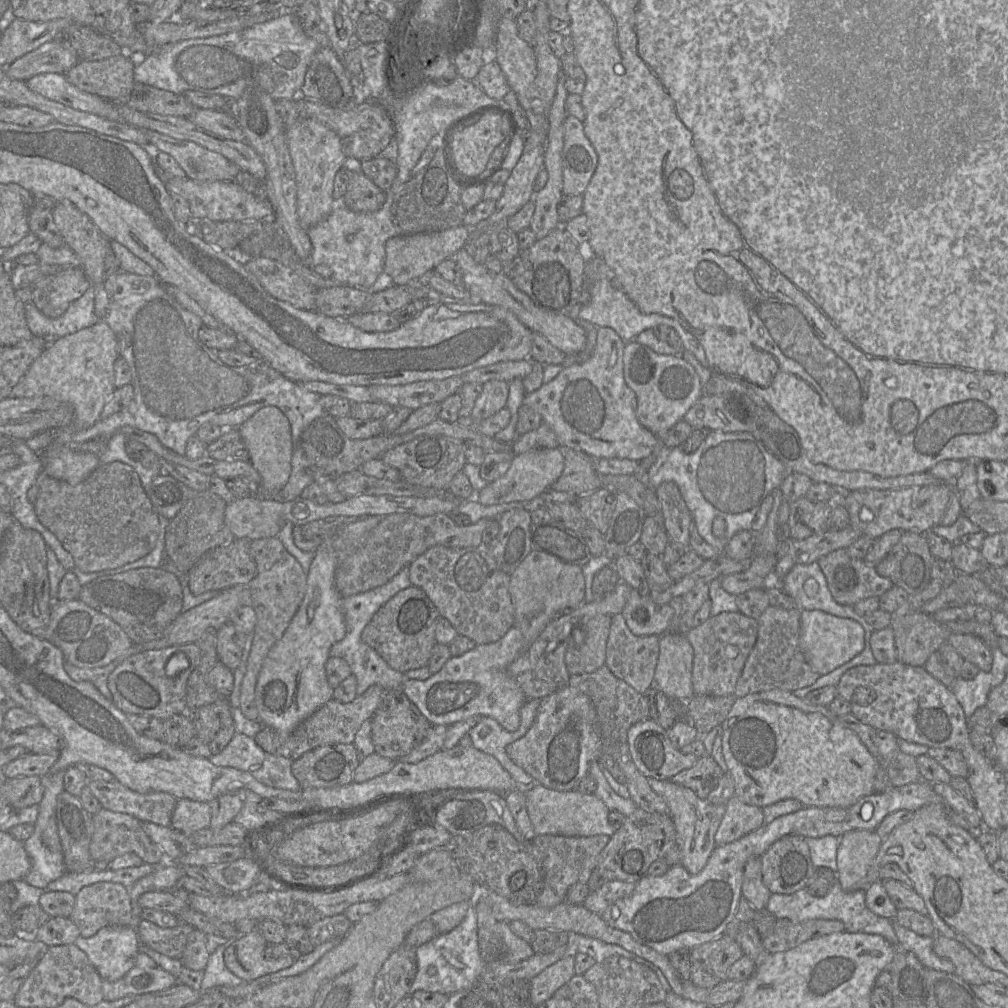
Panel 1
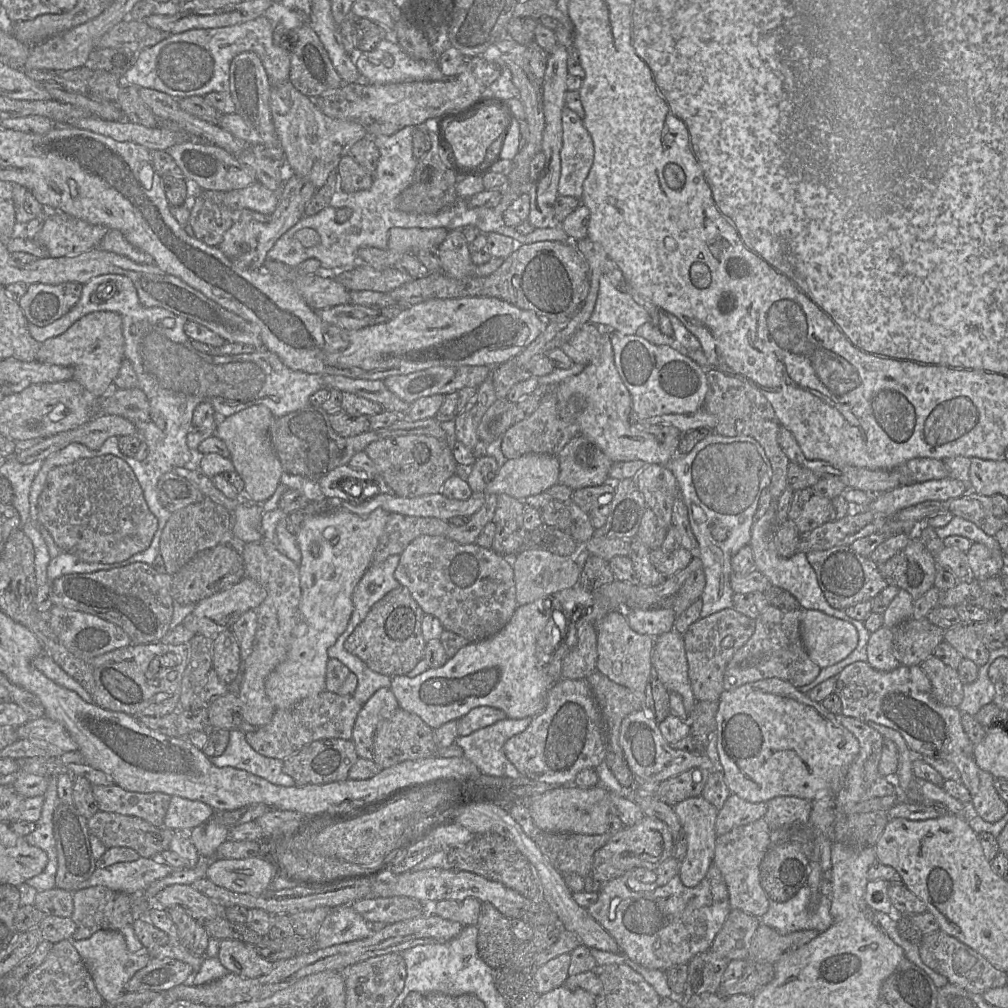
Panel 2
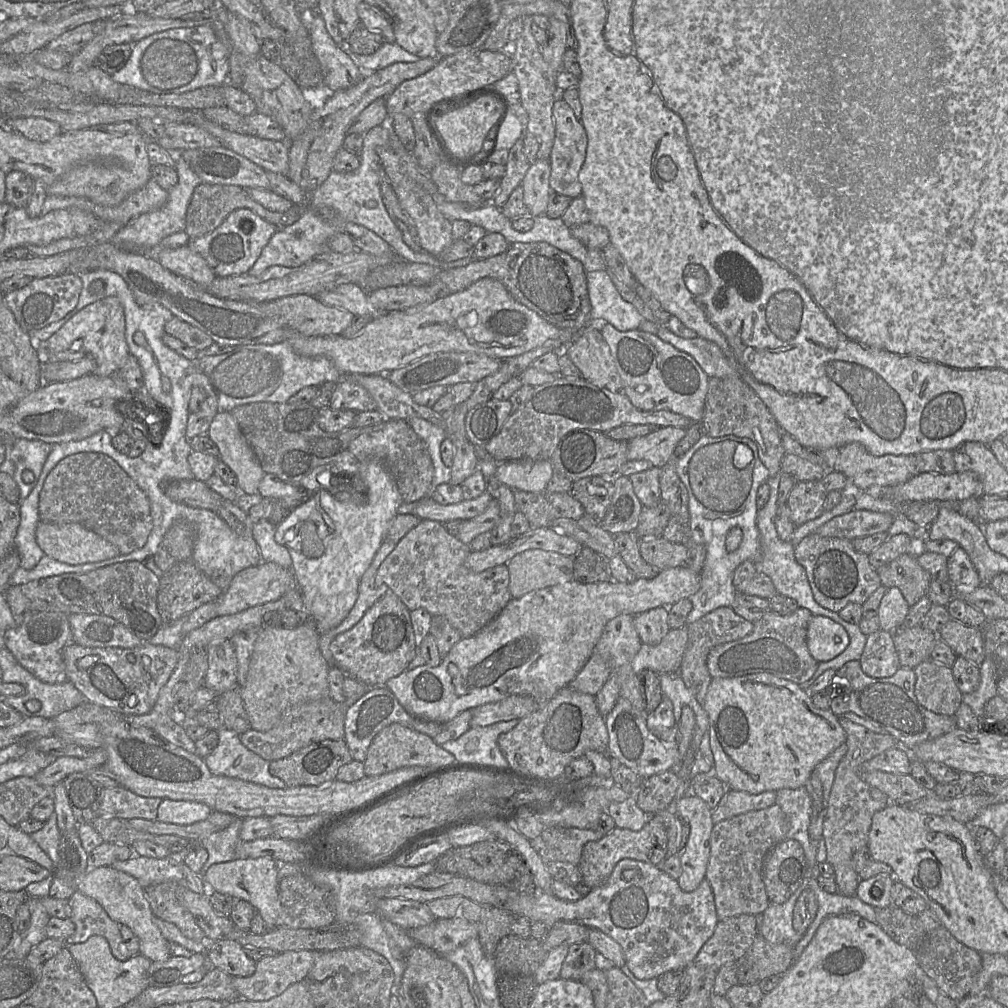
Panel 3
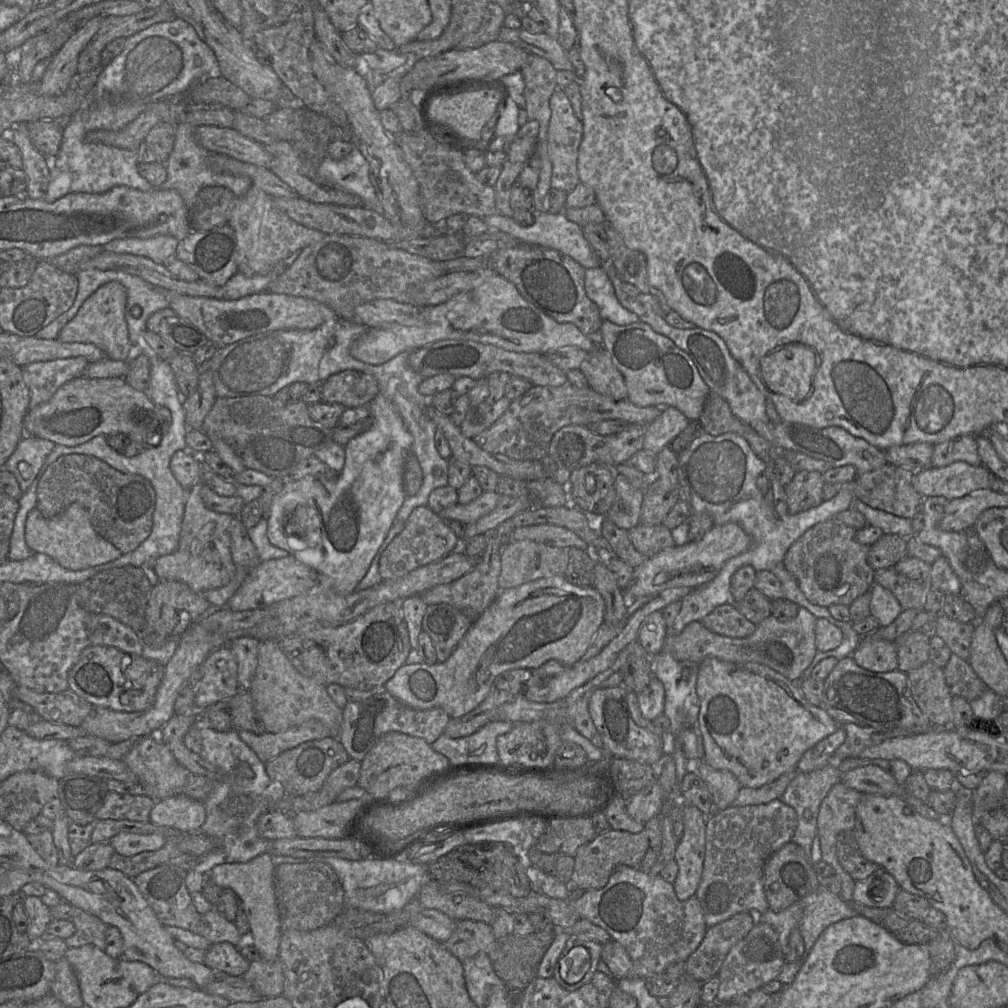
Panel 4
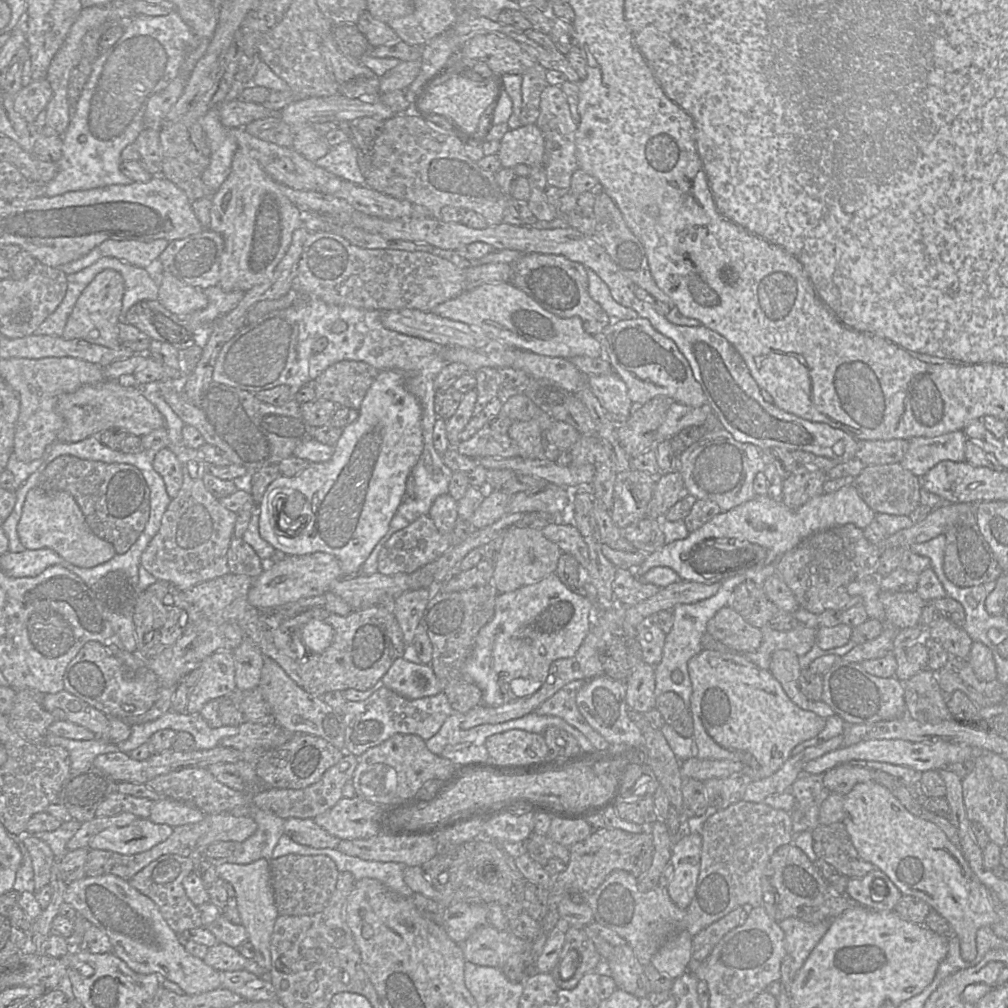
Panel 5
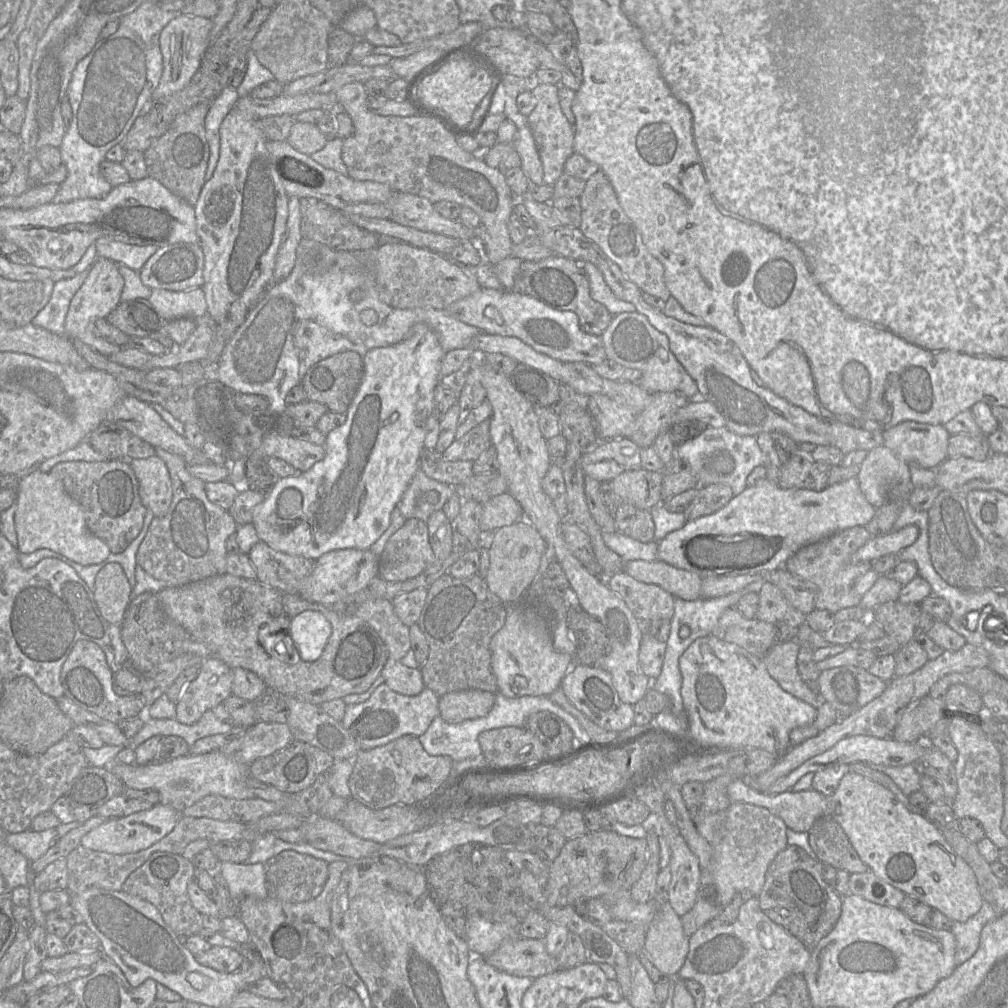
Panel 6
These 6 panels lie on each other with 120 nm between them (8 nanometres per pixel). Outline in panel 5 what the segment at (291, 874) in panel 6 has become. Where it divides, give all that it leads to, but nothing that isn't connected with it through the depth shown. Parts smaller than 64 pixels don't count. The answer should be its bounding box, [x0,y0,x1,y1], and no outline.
[269,854,339,915]

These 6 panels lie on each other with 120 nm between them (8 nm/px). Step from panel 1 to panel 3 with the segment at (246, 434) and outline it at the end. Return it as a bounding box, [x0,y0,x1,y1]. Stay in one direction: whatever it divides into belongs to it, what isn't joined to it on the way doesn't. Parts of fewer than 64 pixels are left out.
[208,411,265,494]

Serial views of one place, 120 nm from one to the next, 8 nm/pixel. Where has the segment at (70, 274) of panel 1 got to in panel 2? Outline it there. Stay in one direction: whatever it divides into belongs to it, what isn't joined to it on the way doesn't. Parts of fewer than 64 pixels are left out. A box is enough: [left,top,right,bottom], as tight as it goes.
[18,282,83,327]

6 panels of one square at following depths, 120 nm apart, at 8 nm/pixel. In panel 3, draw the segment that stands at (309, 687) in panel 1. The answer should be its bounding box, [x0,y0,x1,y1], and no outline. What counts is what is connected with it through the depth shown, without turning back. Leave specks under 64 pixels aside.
[274,461,403,635]

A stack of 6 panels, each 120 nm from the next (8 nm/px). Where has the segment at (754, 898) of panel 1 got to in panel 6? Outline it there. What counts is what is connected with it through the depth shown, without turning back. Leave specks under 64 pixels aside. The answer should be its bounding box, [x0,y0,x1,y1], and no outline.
[681,802,788,938]

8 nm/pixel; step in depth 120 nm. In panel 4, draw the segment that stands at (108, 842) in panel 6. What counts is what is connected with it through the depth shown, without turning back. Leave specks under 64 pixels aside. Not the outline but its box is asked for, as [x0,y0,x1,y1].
[110,832,168,856]

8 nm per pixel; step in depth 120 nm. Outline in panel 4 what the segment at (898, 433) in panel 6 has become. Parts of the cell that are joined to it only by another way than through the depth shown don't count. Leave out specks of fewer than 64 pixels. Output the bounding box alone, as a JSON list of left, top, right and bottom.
[931,435,982,468]

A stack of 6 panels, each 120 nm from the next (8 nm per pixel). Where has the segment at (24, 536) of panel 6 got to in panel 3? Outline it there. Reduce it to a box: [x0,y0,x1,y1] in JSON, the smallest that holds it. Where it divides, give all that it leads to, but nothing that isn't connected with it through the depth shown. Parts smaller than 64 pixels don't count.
[35,521,120,565]

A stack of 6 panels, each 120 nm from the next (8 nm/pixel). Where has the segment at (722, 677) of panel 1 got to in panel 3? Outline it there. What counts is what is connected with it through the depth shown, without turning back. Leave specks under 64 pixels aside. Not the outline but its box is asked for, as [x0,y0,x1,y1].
[679,606,754,706]

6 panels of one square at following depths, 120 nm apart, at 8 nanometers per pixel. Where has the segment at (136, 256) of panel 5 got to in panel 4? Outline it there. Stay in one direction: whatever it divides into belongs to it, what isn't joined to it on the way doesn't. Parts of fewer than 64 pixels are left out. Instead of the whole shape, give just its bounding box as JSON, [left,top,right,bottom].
[103,235,179,263]

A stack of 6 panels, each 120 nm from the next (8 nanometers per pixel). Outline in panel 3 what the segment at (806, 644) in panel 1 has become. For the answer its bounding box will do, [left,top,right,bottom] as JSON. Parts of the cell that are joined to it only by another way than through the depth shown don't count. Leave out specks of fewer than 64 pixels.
[807,615,850,662]

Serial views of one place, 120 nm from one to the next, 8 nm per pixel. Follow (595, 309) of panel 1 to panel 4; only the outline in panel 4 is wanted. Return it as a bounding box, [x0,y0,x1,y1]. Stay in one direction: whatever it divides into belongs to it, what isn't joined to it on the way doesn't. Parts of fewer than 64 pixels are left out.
[585,268,640,326]

